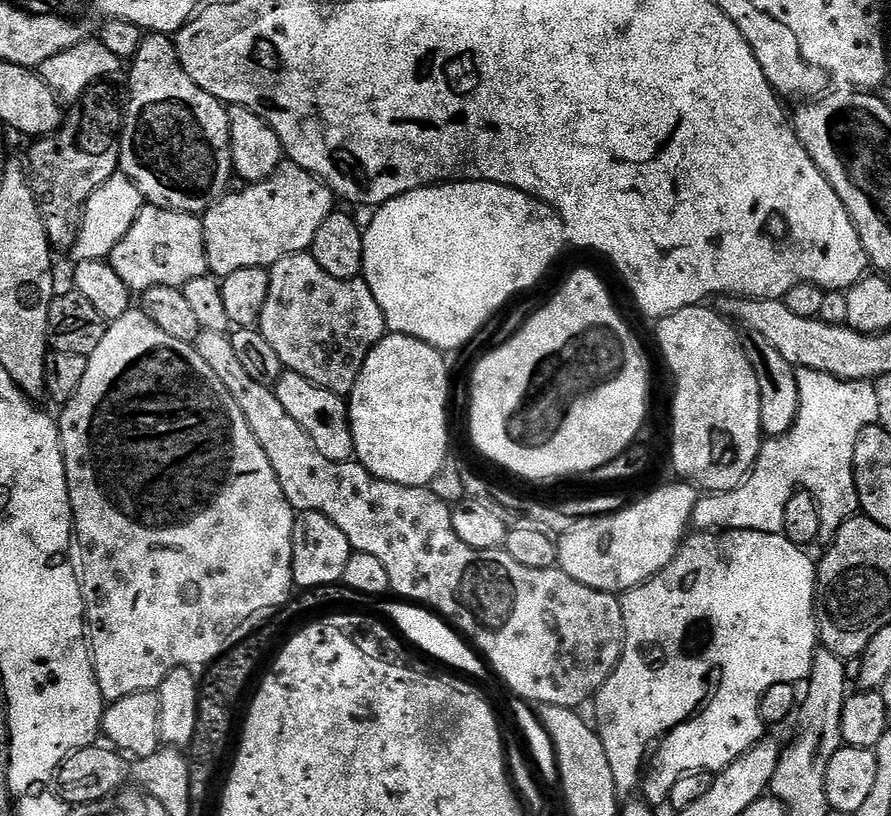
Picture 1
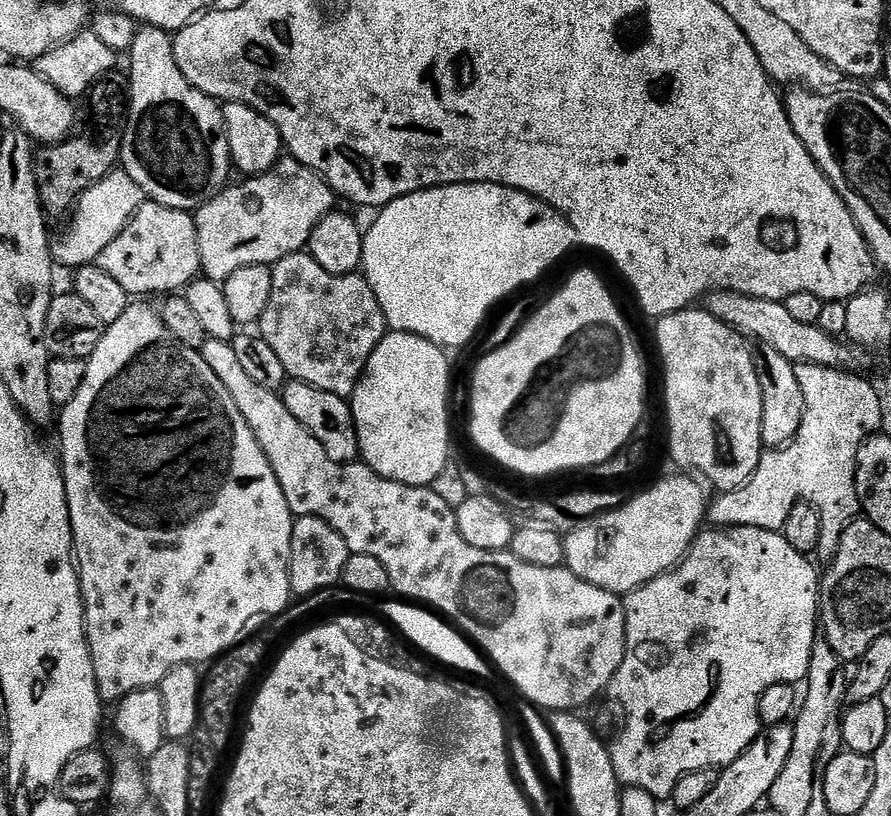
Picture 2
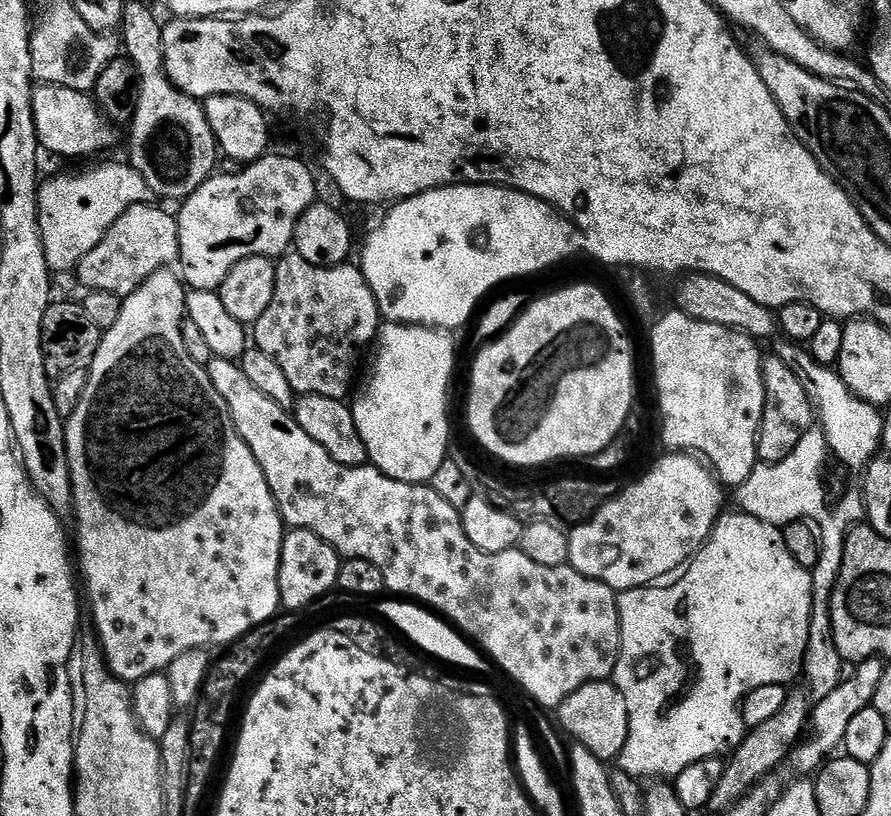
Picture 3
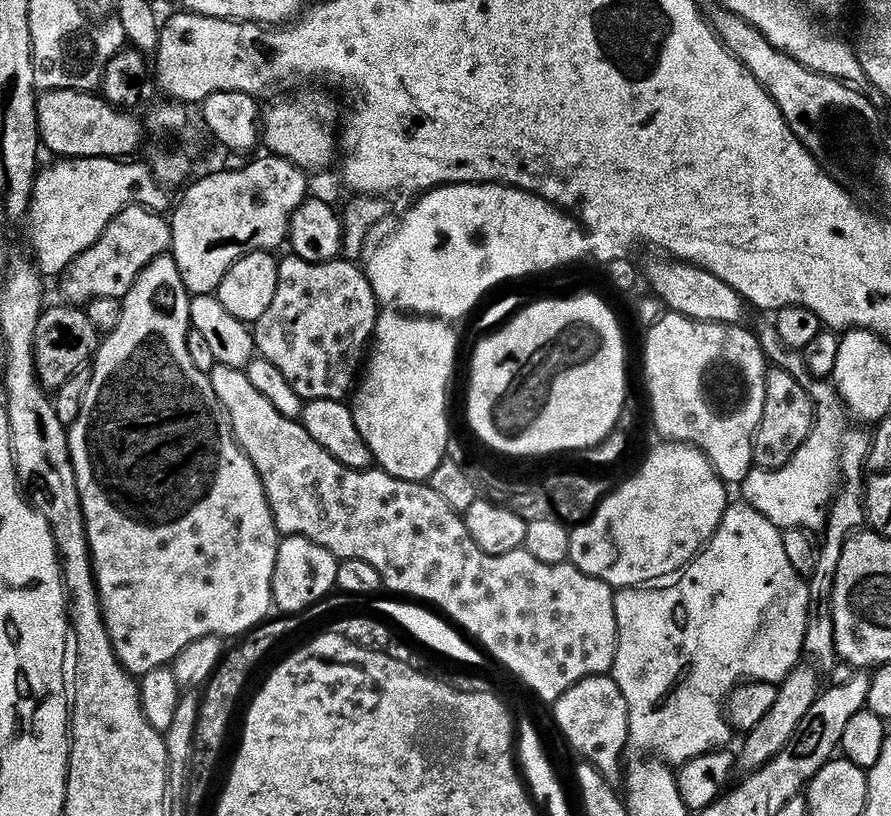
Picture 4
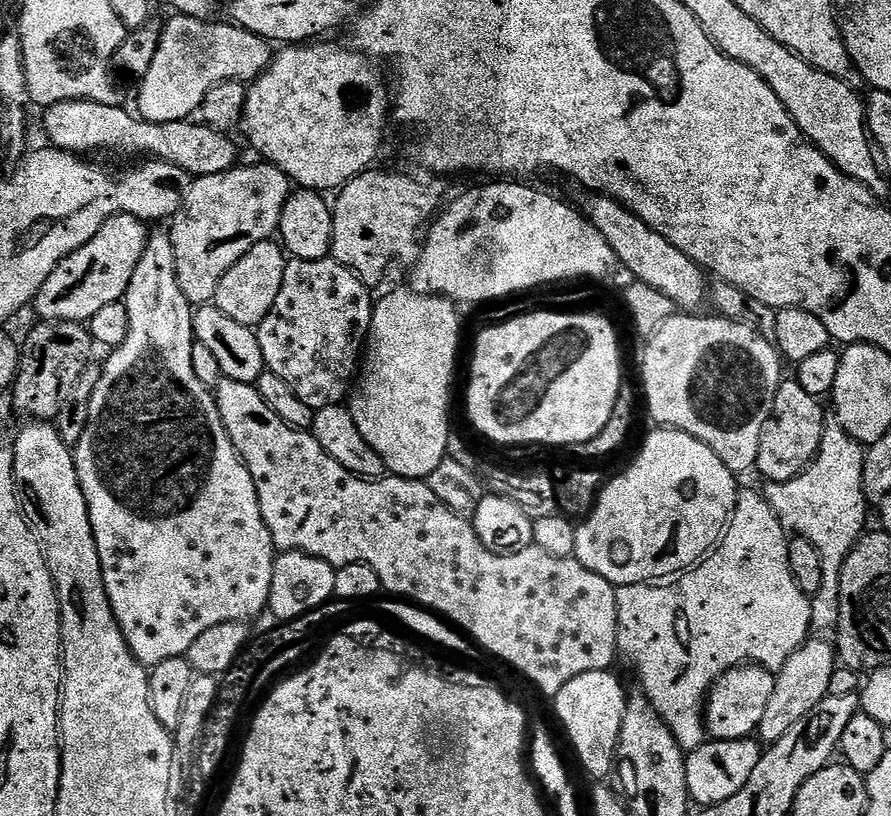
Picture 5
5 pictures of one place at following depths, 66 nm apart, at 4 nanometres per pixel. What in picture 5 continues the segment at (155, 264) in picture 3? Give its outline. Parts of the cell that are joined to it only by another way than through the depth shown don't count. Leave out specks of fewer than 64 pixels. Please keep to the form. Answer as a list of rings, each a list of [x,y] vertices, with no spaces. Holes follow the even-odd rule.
[[[120,212],[111,216],[108,221],[74,254],[70,254],[46,278],[46,282],[38,290],[34,301],[34,309],[41,321],[62,320],[84,324],[102,306],[110,306],[110,302],[123,301],[128,292],[130,278],[134,278],[134,270],[138,270],[138,262],[148,245],[150,228],[145,221],[128,212]]]

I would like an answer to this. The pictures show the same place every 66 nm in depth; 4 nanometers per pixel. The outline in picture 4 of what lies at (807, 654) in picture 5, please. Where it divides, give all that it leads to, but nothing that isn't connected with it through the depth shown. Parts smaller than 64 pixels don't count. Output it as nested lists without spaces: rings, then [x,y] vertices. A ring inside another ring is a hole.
[[[801,666],[794,669],[779,685],[778,702],[774,702],[770,714],[766,714],[766,718],[762,718],[762,722],[758,722],[758,726],[754,726],[754,730],[743,737],[744,745],[738,751],[738,764],[741,769],[745,768],[745,773],[751,774],[766,766],[796,737],[796,731],[802,726],[802,718],[810,714],[810,706],[814,706],[822,691],[822,684],[816,681],[816,676],[818,672],[815,667]]]

